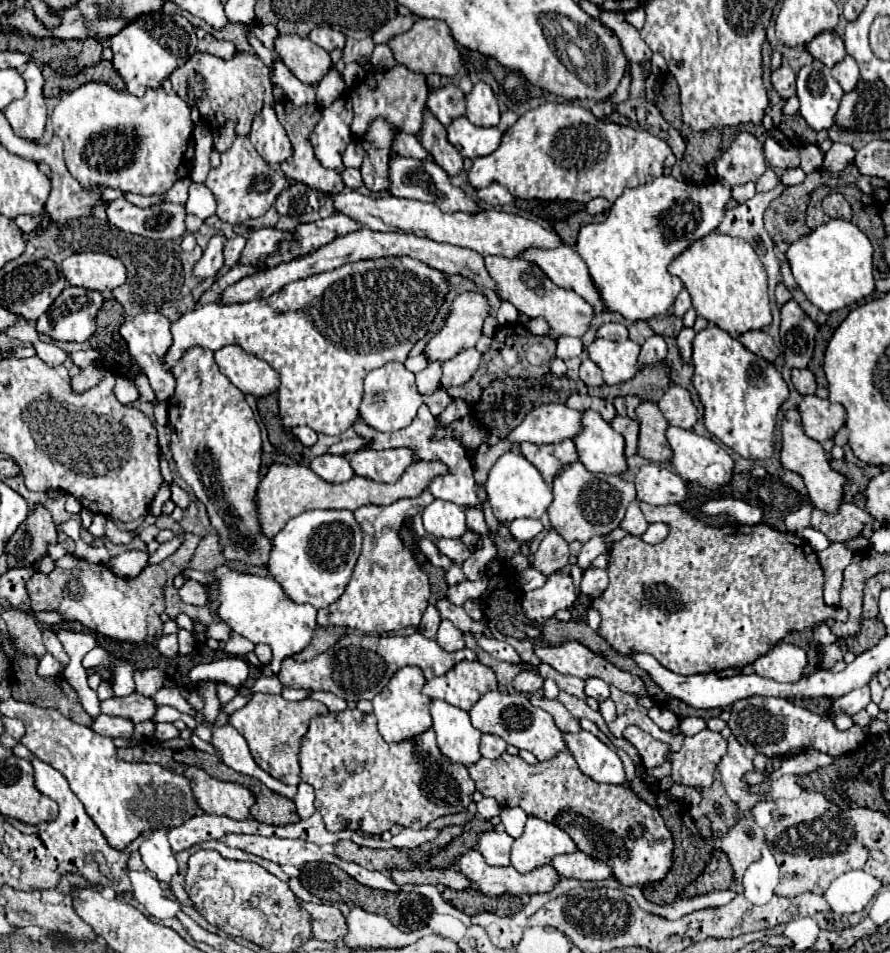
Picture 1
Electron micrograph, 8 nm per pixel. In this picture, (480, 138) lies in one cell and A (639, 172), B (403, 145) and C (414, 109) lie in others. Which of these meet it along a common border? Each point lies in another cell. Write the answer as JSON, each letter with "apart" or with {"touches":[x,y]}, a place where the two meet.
{"A":{"touches":[492,151]},"B":"apart","C":"apart"}

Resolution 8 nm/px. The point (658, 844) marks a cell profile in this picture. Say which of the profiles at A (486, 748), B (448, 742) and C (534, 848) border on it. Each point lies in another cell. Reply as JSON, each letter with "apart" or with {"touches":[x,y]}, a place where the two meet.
{"A":{"touches":[495,758]},"B":{"touches":[475,762]},"C":{"touches":[559,827]}}

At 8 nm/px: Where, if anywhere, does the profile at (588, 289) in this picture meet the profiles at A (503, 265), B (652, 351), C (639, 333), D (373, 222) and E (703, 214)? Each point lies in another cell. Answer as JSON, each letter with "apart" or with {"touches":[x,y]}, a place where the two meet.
{"A":{"touches":[558,285]},"B":"apart","C":"apart","D":{"touches":[540,247]},"E":{"touches":[590,278]}}

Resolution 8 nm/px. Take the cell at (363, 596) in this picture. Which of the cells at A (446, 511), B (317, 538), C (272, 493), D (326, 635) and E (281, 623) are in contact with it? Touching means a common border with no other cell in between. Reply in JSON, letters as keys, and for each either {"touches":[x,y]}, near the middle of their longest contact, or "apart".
{"A":{"touches":[427,505]},"B":{"touches":[355,562]},"C":{"touches":[390,503]},"D":{"touches":[330,624]},"E":{"touches":[316,616]}}

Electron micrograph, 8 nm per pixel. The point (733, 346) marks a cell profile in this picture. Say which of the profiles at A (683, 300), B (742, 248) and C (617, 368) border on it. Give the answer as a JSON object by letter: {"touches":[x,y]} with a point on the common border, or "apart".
{"A":"apart","B":{"touches":[724,330]},"C":"apart"}

